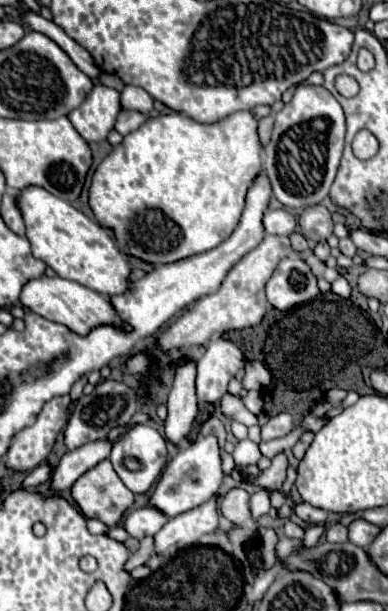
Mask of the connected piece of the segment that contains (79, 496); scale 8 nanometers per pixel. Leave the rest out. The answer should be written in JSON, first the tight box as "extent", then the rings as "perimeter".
{"extent":[72,459,134,527],"perimeter":[[[104,459],[96,467],[92,467],[82,477],[76,479],[76,483],[72,485],[72,499],[78,503],[78,507],[86,519],[96,517],[104,525],[114,527],[122,519],[124,511],[134,503],[134,493],[120,481],[116,471],[112,469],[112,463],[108,459]]]}

